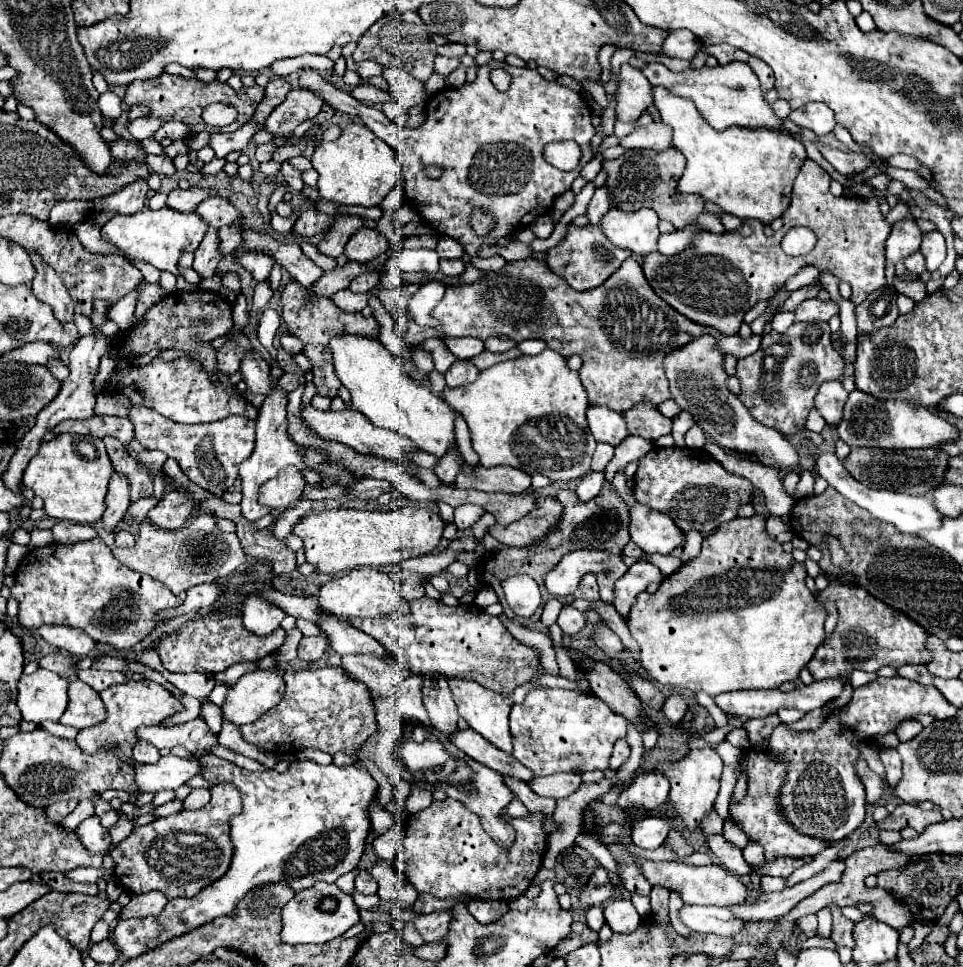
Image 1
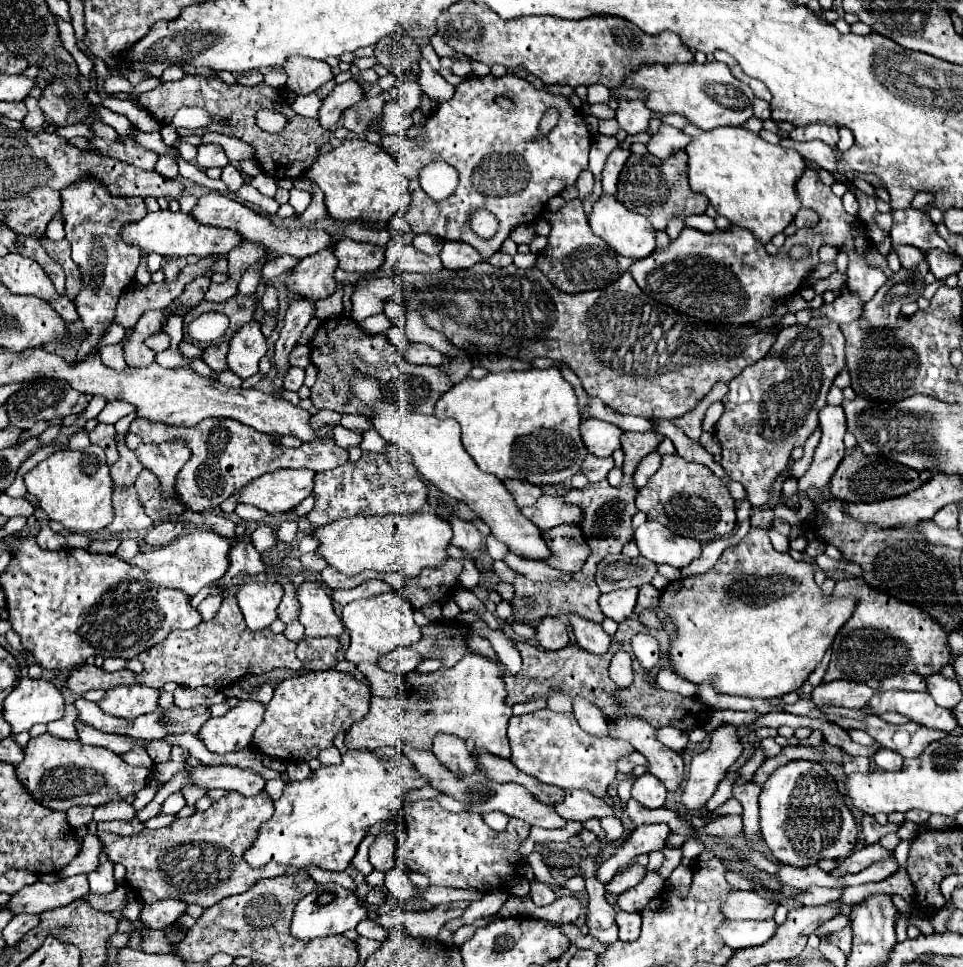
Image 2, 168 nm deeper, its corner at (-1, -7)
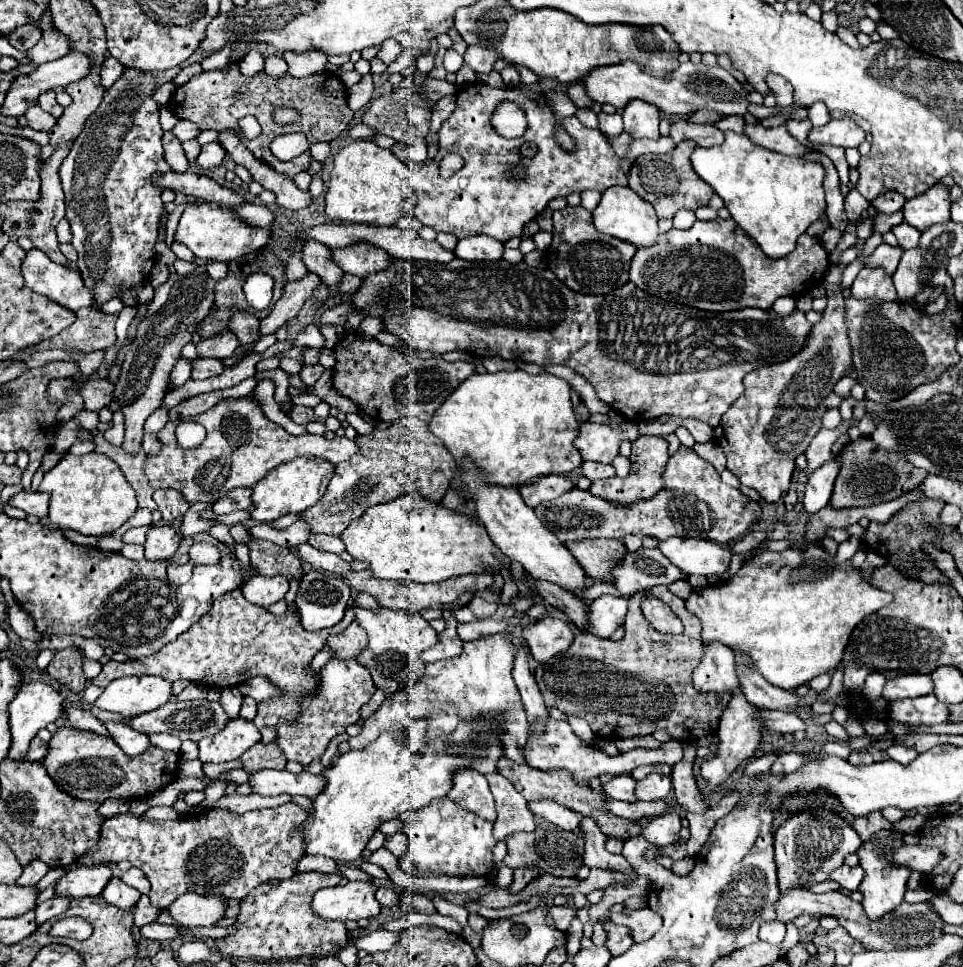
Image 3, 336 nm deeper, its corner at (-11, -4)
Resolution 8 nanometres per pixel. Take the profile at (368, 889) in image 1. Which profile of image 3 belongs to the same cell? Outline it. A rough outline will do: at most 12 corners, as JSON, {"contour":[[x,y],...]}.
{"contour":[[378,888],[380,906],[398,904],[398,896],[390,888]]}

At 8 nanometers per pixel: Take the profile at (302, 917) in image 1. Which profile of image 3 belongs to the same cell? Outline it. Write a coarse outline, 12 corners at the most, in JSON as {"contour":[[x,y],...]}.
{"contour":[[346,882],[314,894],[328,920],[374,918],[380,904],[370,882]]}

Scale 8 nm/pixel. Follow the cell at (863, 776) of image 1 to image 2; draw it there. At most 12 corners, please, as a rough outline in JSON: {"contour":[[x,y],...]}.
{"contour":[[846,755],[846,775],[870,773],[868,757]]}

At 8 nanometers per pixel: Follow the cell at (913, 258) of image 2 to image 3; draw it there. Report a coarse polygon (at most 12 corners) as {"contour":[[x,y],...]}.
{"contour":[[908,222],[892,228],[904,250],[916,248],[920,232]]}

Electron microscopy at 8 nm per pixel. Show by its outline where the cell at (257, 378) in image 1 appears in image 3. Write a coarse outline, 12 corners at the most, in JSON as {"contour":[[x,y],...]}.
{"contour":[[246,310],[234,312],[228,328],[242,346],[256,342],[260,320]]}

